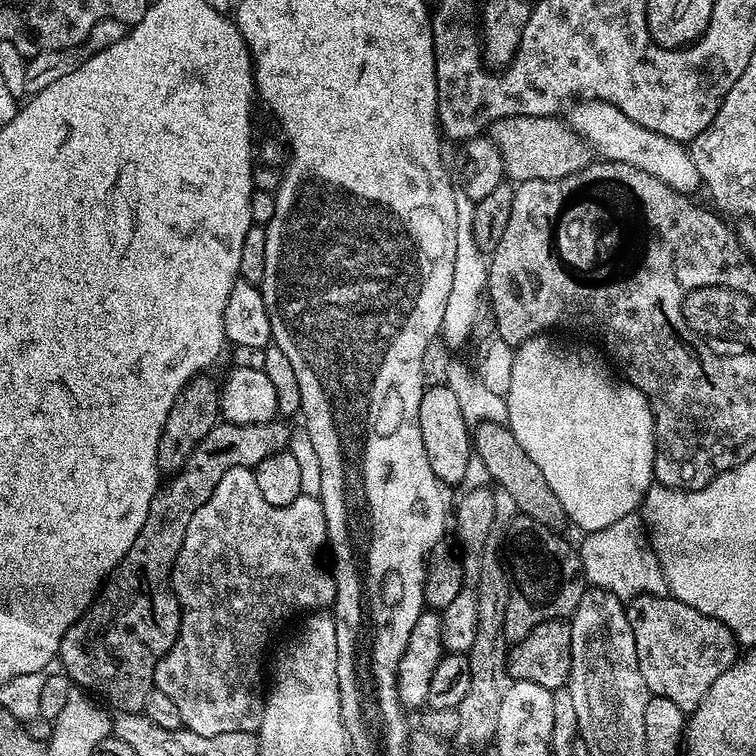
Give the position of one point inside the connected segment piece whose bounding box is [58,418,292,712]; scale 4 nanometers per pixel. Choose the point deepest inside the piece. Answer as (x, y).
(113, 647)

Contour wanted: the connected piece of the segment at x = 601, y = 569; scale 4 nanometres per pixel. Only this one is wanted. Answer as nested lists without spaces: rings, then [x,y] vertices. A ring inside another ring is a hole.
[[[629,518],[621,523],[612,525],[607,532],[594,532],[583,537],[584,545],[578,548],[582,557],[583,567],[586,569],[586,576],[592,580],[597,589],[610,592],[613,596],[621,598],[631,598],[634,596],[663,596],[669,591],[668,579],[664,577],[664,571],[660,565],[660,559],[655,551],[640,537],[640,532],[636,529],[635,519]]]

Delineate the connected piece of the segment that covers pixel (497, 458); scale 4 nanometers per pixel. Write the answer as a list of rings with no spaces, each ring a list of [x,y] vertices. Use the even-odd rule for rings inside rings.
[[[480,422],[474,430],[472,441],[475,455],[478,460],[484,463],[484,468],[496,480],[501,480],[503,491],[512,496],[517,509],[523,513],[527,519],[544,524],[553,530],[560,530],[566,524],[564,507],[560,505],[560,499],[550,490],[542,470],[522,450],[522,446],[517,443],[512,431],[503,424],[490,422]]]

